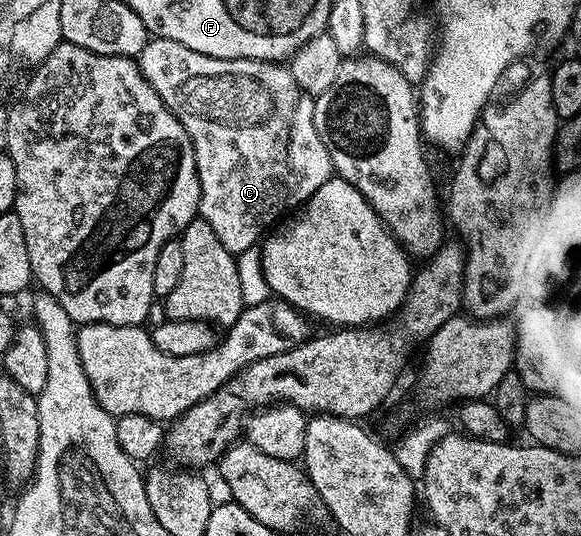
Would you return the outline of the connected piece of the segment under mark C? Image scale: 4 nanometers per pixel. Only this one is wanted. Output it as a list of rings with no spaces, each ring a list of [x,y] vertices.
[[[162,37],[150,38],[137,58],[137,62],[144,78],[151,83],[151,87],[155,88],[156,94],[163,99],[164,105],[173,112],[175,119],[179,119],[179,123],[183,125],[183,131],[187,133],[193,144],[195,167],[199,177],[199,191],[201,192],[199,217],[200,220],[211,223],[211,231],[215,231],[215,235],[219,237],[219,243],[223,243],[223,247],[227,247],[229,253],[236,255],[254,248],[266,232],[266,230],[264,231],[265,225],[271,224],[280,213],[286,212],[285,214],[288,214],[304,205],[311,195],[315,195],[315,191],[319,191],[319,187],[323,187],[323,183],[327,183],[329,177],[334,176],[331,157],[327,155],[327,149],[323,147],[323,143],[315,131],[314,98],[302,91],[299,83],[295,83],[294,77],[286,66],[278,62],[261,60],[215,59],[214,56],[202,55],[193,51],[184,46],[183,43]]]

